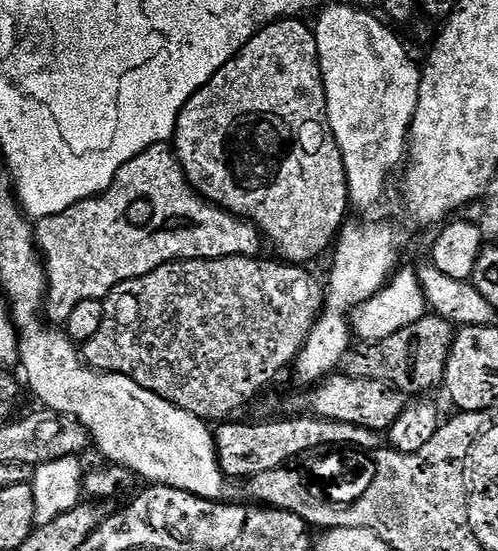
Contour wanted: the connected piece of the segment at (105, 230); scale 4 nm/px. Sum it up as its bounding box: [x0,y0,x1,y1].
[34,145,261,324]

